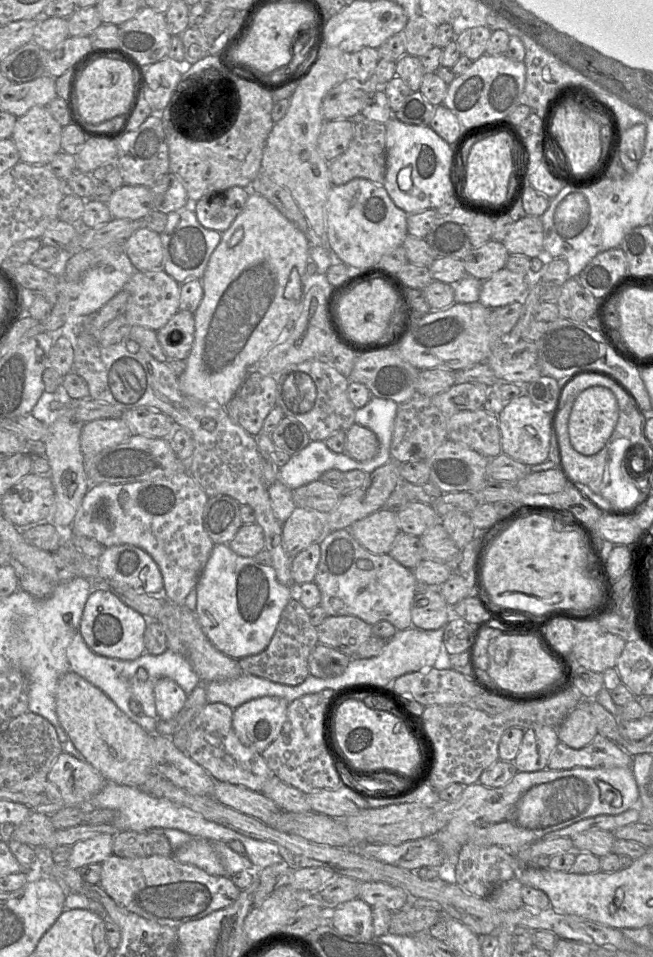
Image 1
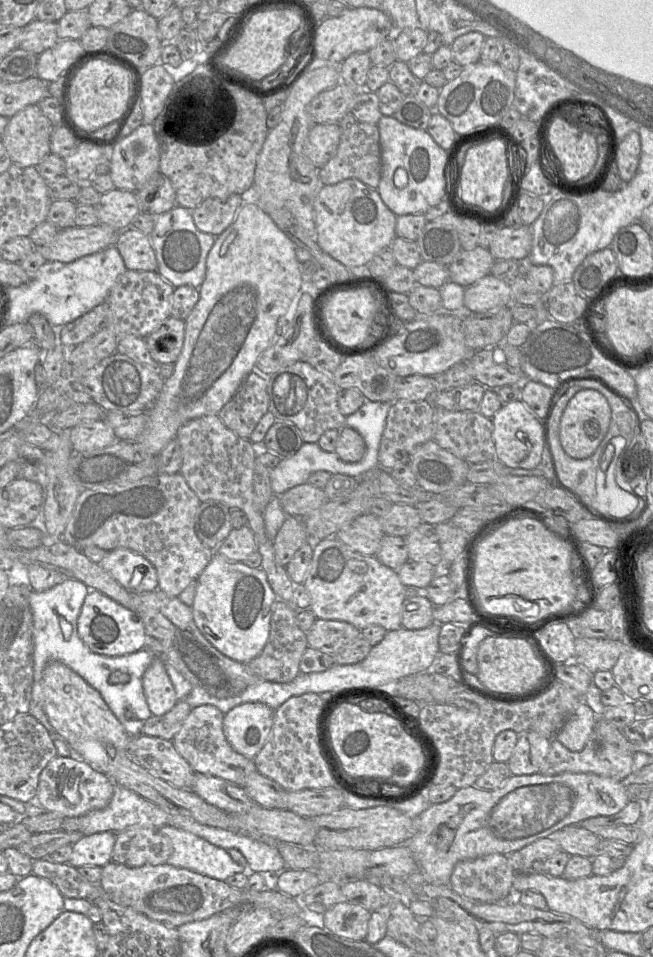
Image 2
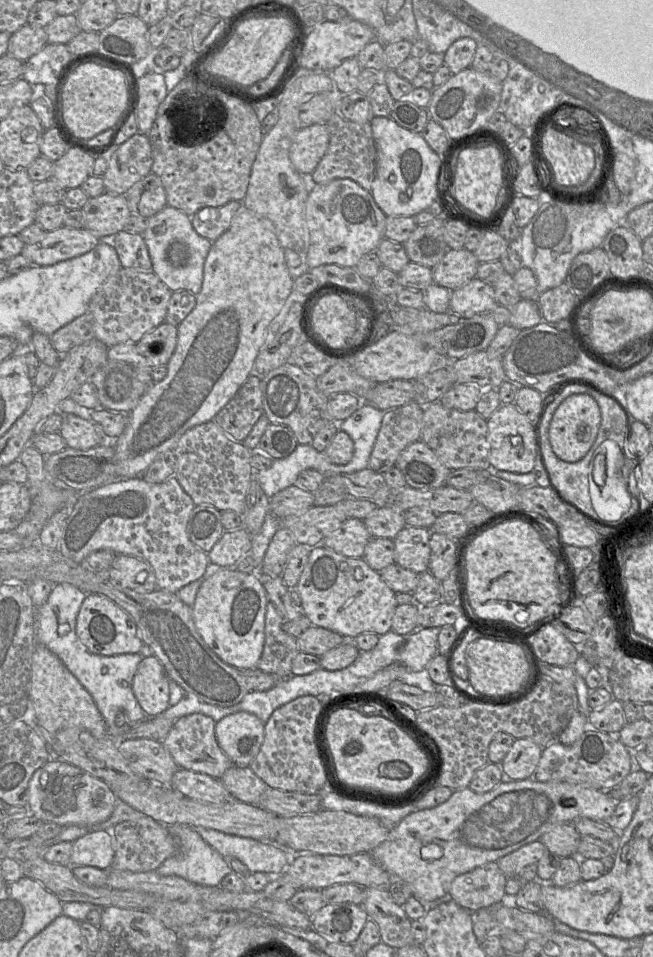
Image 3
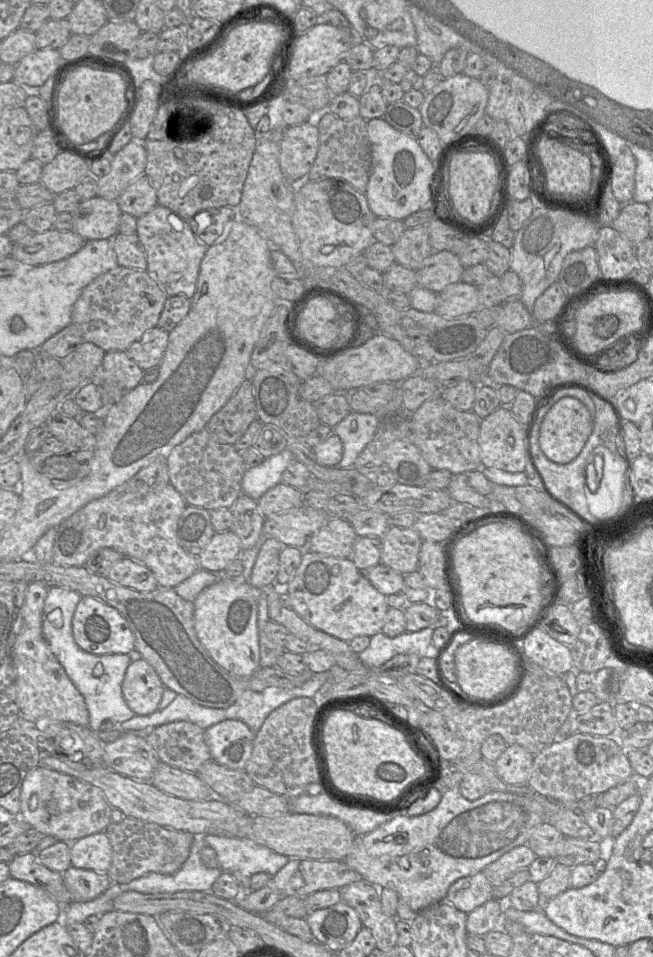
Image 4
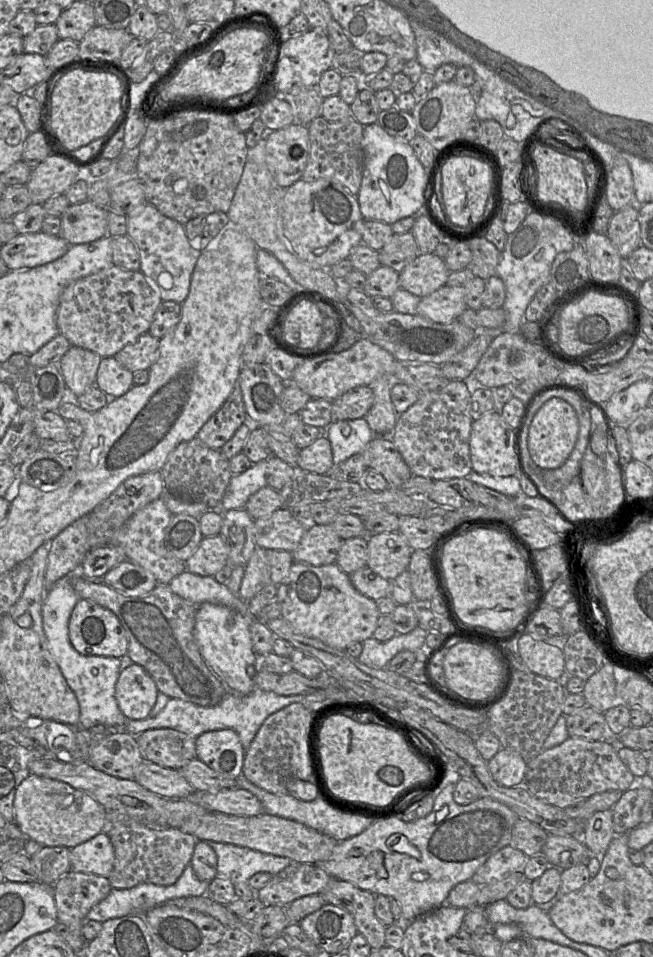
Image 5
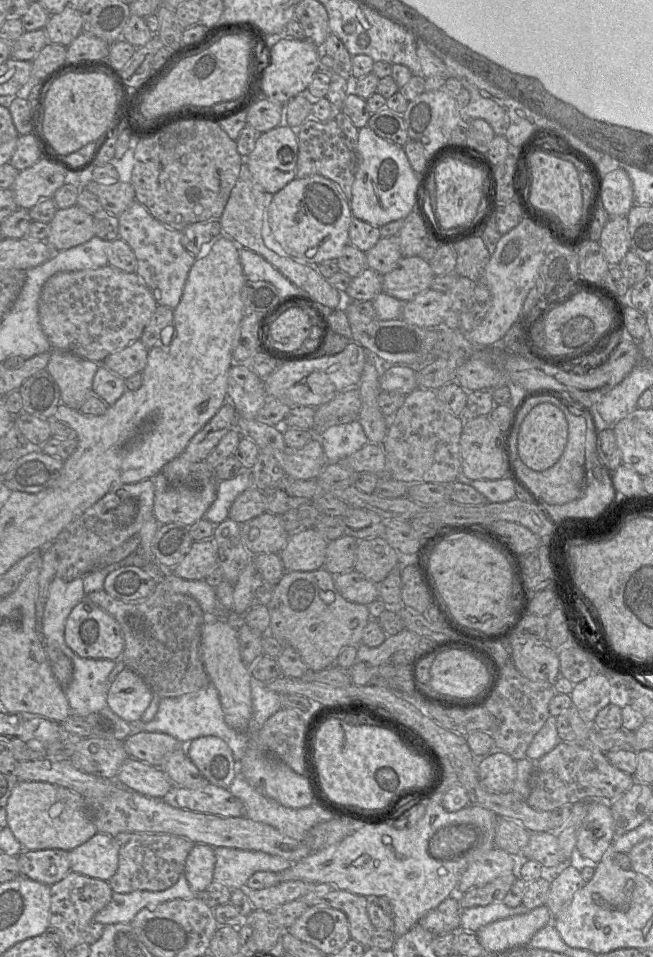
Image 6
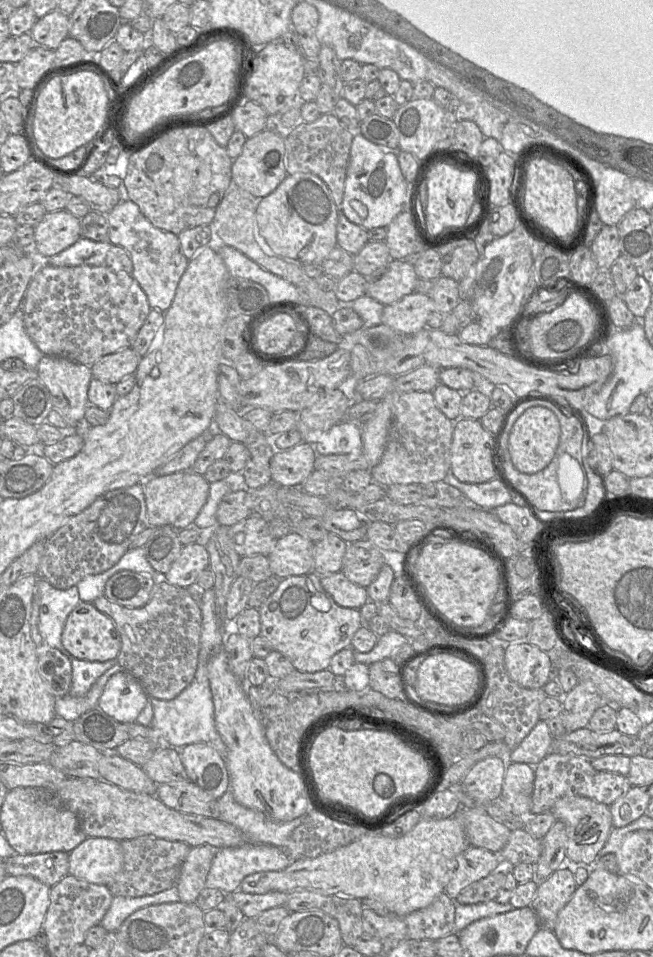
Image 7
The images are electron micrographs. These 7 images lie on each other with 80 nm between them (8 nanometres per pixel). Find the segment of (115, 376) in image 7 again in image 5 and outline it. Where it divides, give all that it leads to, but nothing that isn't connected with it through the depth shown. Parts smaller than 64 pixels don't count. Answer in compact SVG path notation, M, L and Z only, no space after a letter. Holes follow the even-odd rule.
M143 333L113 357L131 372L148 370L159 358L159 342L159 338Z

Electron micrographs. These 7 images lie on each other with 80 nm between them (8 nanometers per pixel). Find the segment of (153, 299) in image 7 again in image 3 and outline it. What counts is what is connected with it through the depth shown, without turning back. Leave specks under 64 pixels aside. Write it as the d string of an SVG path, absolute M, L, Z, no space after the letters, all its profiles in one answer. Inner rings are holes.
M165 206L147 219L143 238L149 251L152 270L161 281L172 292L188 290L197 295L202 287L204 262L213 242L194 230L191 217L174 207Z

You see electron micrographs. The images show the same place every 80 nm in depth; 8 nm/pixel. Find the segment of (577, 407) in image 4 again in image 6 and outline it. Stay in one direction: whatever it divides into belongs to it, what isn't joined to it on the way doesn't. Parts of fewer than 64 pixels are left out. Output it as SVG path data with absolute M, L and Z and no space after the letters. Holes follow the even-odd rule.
M544 402L533 407L523 419L517 436L517 451L527 467L535 471L543 471L559 460L567 441L568 422L565 413L558 406Z

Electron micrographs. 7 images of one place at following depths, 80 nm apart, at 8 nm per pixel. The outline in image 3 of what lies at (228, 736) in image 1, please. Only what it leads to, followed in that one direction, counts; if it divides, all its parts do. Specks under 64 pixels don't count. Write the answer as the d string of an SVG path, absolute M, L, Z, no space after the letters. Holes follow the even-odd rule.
M201 713L183 716L174 722L168 735L161 743L179 768L221 779L224 773L233 766L233 763L218 745L215 724L215 720Z

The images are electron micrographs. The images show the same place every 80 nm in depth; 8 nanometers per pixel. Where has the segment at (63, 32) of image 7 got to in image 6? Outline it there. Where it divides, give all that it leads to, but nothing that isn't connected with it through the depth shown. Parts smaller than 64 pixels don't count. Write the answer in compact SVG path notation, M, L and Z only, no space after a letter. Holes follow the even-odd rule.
M68 5L62 12L51 15L44 29L50 43L69 46L83 32L82 12Z

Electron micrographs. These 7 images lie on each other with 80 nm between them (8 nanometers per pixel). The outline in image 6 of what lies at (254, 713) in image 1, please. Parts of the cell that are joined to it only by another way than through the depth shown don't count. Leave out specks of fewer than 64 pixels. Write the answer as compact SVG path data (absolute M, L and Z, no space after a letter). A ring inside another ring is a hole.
M205 736L186 744L186 754L209 784L229 788L238 774L238 762L229 745L216 736Z

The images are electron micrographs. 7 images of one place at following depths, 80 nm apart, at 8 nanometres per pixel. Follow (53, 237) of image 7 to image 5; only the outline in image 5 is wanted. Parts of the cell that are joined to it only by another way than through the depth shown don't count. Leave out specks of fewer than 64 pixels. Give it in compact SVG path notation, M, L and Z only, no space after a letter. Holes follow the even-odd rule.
M86 200L70 205L60 216L61 229L58 234L70 245L95 241L107 235L109 210Z

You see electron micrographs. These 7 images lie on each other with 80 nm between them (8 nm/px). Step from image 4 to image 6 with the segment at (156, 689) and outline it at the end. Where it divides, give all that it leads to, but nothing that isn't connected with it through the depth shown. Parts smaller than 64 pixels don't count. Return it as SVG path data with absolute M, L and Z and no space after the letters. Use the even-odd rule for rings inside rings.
M126 667L110 685L107 706L122 720L138 722L153 697L154 693L146 682L134 670Z

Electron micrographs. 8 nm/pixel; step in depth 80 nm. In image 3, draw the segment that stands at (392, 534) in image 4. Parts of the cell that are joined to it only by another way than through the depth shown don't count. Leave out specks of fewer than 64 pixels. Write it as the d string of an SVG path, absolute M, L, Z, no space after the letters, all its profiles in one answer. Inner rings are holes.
M403 528L393 539L395 563L417 574L428 571L431 555L430 536L430 528Z

